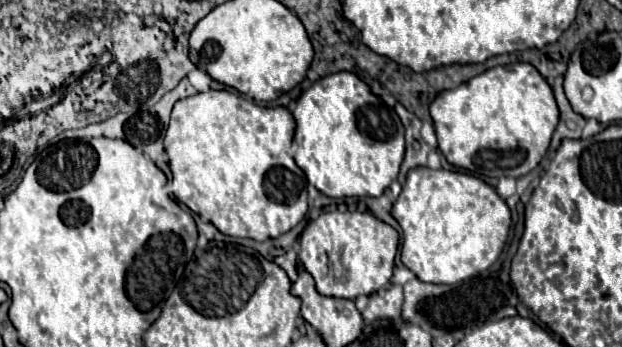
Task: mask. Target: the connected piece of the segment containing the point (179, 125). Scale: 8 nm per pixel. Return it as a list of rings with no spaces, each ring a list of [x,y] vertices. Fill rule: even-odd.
[[[207,90],[179,100],[173,106],[165,134],[165,152],[173,172],[173,196],[227,236],[261,242],[289,232],[303,220],[308,209],[307,178],[292,157],[296,129],[292,113],[283,106],[257,106],[229,90]]]

